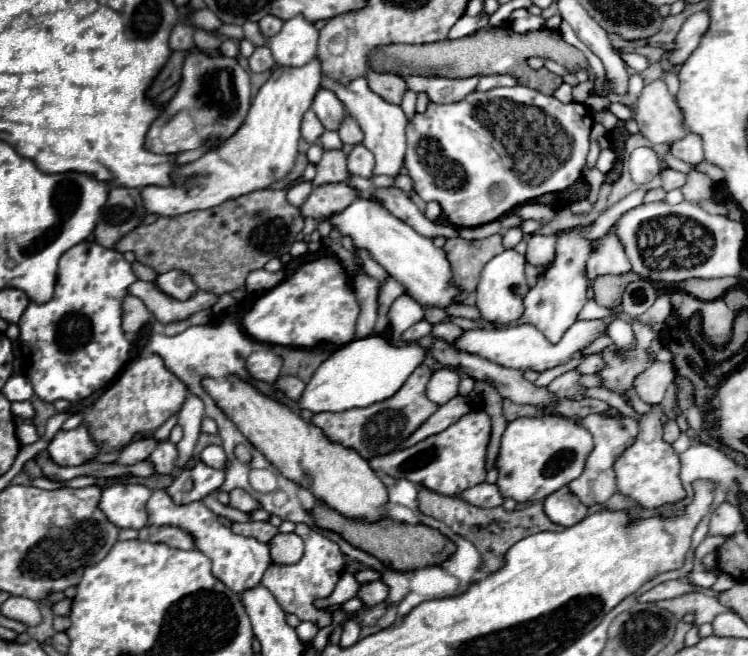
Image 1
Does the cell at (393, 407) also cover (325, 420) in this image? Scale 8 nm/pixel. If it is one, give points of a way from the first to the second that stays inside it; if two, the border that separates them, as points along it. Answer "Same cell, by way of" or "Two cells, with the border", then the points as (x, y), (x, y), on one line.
Same cell, by way of (375, 408)

